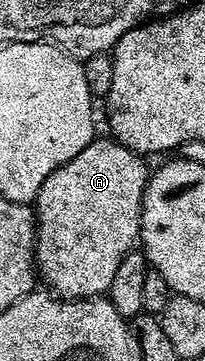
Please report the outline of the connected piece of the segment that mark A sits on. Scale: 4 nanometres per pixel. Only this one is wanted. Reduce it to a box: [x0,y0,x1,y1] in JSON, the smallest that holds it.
[36,139,148,299]

